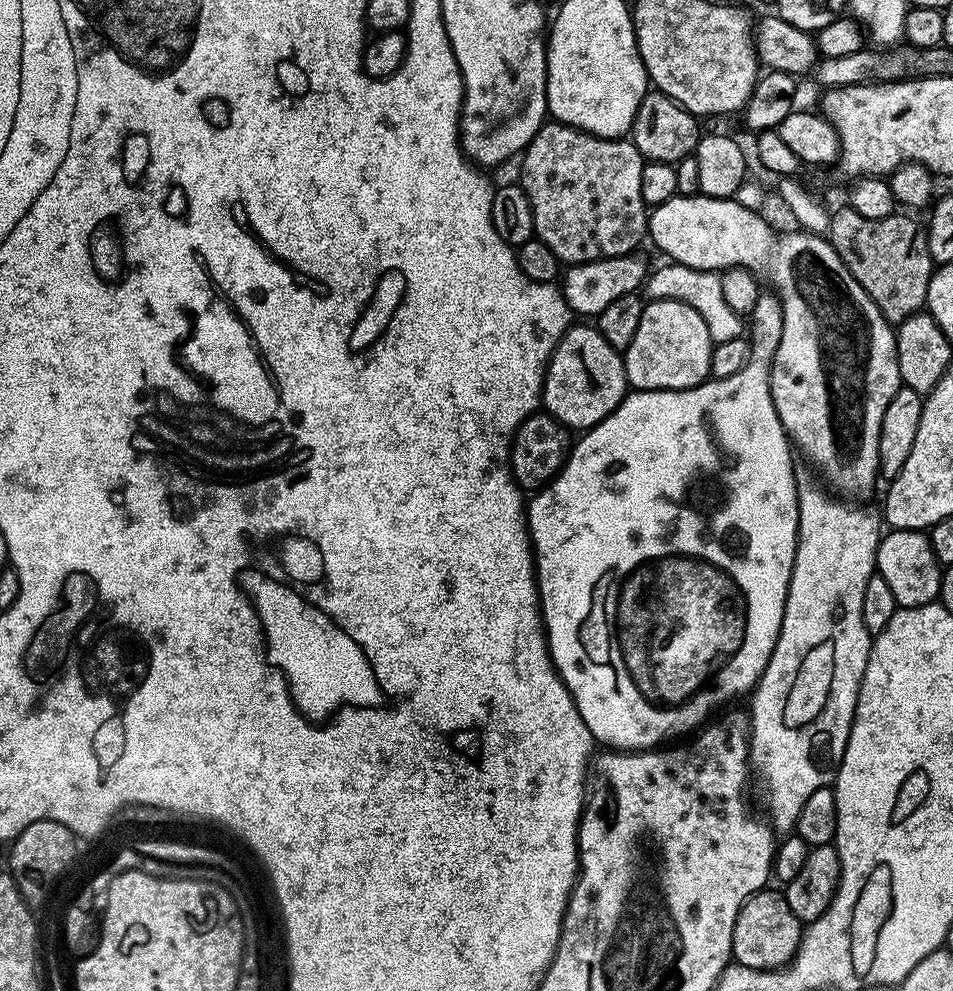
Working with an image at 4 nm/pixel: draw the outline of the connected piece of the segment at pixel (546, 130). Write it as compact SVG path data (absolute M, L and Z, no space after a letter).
M545 122L524 149L520 162L518 183L530 202L535 235L565 265L626 256L639 249L636 247L648 230L649 209L642 198L642 170L646 161L631 139L605 140L568 124Z

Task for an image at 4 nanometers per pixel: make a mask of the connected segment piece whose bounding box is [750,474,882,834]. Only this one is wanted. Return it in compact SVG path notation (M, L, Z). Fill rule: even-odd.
M797 475L796 501L800 513L796 531L796 565L792 567L780 636L770 662L750 696L750 764L755 775L757 772L760 776L768 776L767 819L777 833L784 832L780 834L795 829L798 814L814 790L829 787L836 779L873 641L862 622L862 594L866 594L866 582L876 572L876 551L882 535L881 517L868 508L859 508L856 505L859 503L845 502L829 494L819 483L816 484L812 484L808 476Z

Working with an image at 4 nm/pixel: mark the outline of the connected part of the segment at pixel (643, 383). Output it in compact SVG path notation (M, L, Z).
M649 299L634 342L622 354L628 383L642 392L697 388L709 379L712 345L710 330L706 330L706 322L694 306L686 306L681 300Z

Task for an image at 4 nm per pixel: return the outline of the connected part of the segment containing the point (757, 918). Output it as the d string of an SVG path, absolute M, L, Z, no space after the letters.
M761 890L742 906L734 922L732 960L741 968L775 970L783 968L795 957L800 947L802 921L793 914L783 891Z

